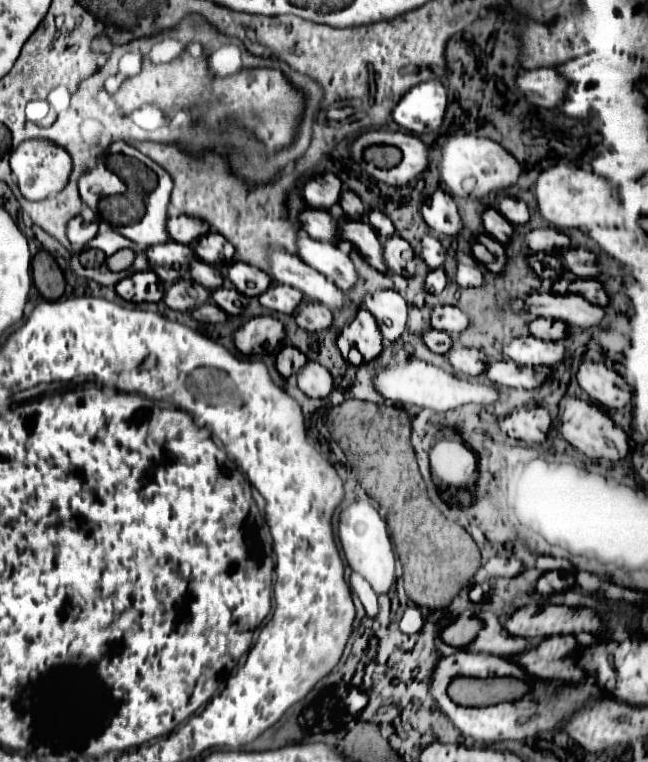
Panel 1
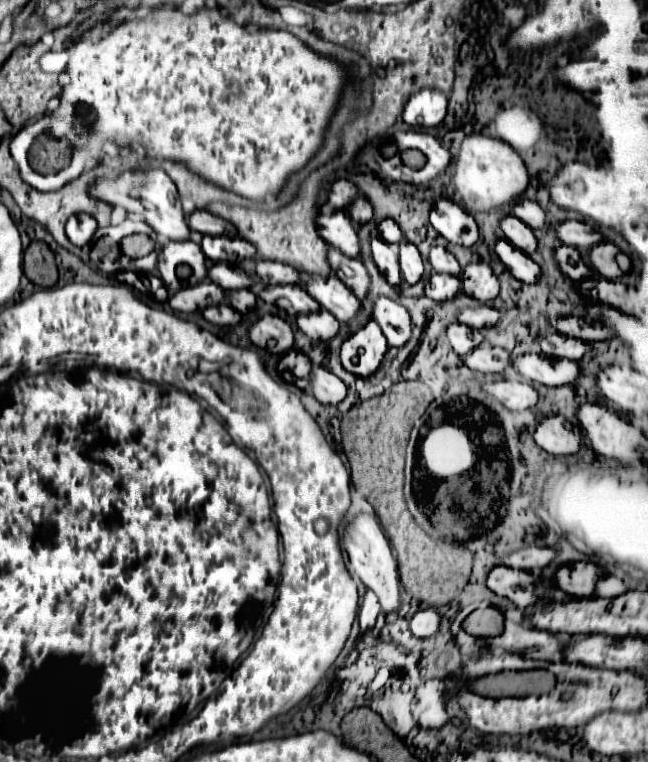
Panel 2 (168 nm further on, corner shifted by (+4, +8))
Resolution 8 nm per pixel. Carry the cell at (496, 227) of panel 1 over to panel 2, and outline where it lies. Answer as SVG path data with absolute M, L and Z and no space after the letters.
M508 215L508 217L502 221L502 231L504 231L506 239L508 239L516 249L524 251L526 255L536 253L536 249L538 249L538 239L536 239L534 231L532 231L528 225L524 225L520 219Z

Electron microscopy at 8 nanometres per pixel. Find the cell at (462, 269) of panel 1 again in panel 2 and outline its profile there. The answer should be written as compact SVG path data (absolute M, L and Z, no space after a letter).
M484 261L470 263L462 275L462 291L478 301L492 301L498 297L498 277Z

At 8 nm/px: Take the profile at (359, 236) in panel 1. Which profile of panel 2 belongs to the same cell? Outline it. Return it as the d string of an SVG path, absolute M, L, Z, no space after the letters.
M372 237L372 255L374 255L374 261L376 261L380 273L386 277L386 281L390 285L398 287L402 283L402 275L400 275L400 265L398 265L396 253L392 253L390 247L382 239Z

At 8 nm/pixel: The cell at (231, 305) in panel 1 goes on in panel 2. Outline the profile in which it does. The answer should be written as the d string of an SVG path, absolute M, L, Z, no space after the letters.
M240 289L240 291L230 291L228 295L228 303L240 311L240 313L248 313L250 309L256 307L256 295L250 289Z

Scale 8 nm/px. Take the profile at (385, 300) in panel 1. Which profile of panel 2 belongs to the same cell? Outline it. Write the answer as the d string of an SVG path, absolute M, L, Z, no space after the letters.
M388 297L378 299L374 307L374 321L380 325L390 347L402 347L408 343L412 333L410 315L400 303Z

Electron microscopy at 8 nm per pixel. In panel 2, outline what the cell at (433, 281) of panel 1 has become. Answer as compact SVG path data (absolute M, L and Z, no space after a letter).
M436 273L430 277L430 281L426 283L426 297L444 303L454 299L460 293L460 279L452 277L452 275L444 275L444 273Z

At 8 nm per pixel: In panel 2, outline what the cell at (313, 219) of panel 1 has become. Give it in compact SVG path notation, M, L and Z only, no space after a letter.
M336 211L330 217L320 215L318 217L318 233L328 245L340 249L346 257L358 259L360 257L360 241L358 241L356 229L350 223L352 221L344 211Z

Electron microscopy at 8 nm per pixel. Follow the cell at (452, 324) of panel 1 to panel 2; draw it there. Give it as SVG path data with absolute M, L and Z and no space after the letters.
M480 305L480 307L474 307L474 309L464 309L458 315L458 319L460 319L460 323L466 323L466 325L476 327L476 329L482 329L495 325L500 316L500 312L494 307Z

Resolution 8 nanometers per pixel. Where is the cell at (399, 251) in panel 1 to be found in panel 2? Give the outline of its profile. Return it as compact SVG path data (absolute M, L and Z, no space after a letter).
M402 241L400 243L400 269L402 269L402 277L410 285L418 283L420 277L422 277L422 273L424 273L422 255L416 249L416 245L412 245L408 241Z

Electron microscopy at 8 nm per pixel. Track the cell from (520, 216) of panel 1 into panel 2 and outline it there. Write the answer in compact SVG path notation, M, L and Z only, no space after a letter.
M522 199L522 203L516 203L514 215L520 221L524 221L530 229L544 229L548 225L544 209L536 201L530 201L530 199Z

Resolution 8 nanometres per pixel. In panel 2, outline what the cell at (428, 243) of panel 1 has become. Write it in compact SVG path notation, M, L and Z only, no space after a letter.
M436 249L432 251L430 255L430 263L434 265L434 269L438 273L450 273L450 275L460 275L460 265L456 261L456 257L450 253L450 251L444 251L444 249Z

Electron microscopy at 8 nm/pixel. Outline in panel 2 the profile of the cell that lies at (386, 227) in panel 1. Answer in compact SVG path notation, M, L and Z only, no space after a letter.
M384 219L378 225L378 231L380 231L380 235L382 235L382 239L386 243L400 243L402 241L402 231L400 231L400 227L392 219Z

